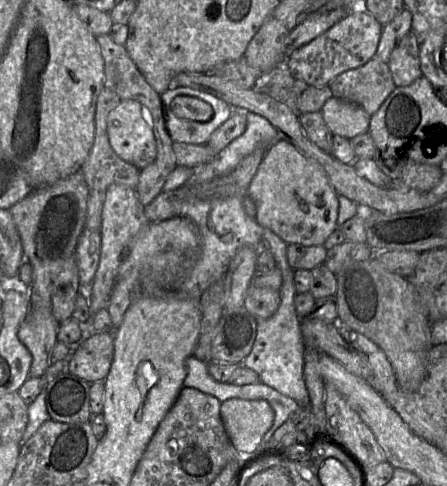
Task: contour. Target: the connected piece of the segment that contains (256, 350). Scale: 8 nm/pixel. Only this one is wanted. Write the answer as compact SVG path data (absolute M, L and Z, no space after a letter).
M283 281L279 289L280 304L269 318L256 320L256 337L251 352L241 365L255 371L260 381L281 394L295 400L300 406L309 406L309 395L303 376L306 346L300 331L301 320L296 314L294 281Z

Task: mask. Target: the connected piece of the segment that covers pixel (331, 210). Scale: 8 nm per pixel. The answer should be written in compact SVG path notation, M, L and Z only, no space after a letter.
M280 140L266 149L246 196L255 204L256 222L270 229L287 245L323 245L338 228L339 195L325 171L316 161L287 141Z

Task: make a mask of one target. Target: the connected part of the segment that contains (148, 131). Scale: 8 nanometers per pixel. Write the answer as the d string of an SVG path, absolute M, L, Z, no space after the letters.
M122 100L107 117L109 142L116 154L140 170L157 155L156 140L145 108L136 100Z

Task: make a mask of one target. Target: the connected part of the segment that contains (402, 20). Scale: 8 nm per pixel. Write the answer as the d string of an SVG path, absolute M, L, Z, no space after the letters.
M404 7L388 24L382 26L381 37L374 57L387 64L390 54L400 40L412 30L412 15Z

